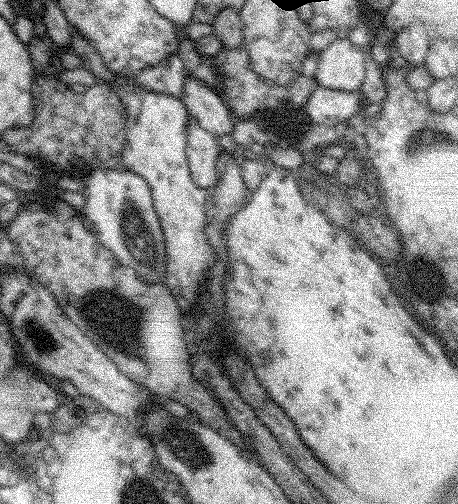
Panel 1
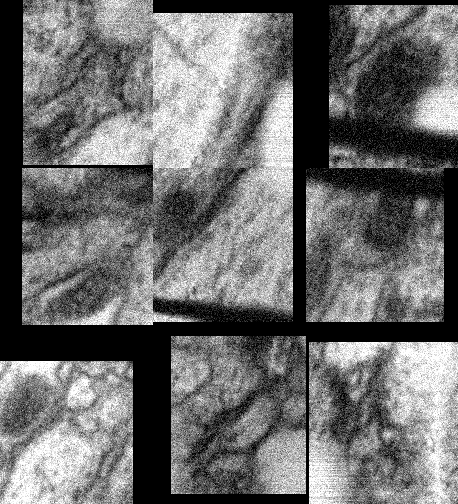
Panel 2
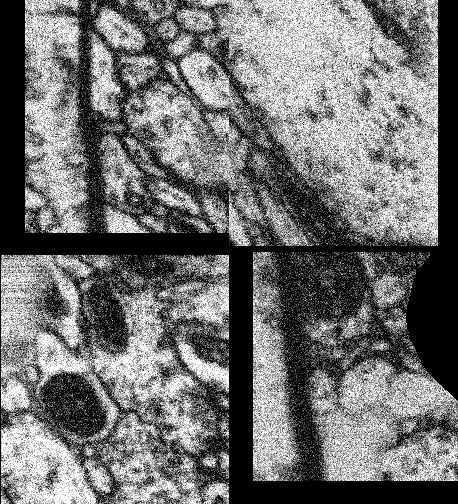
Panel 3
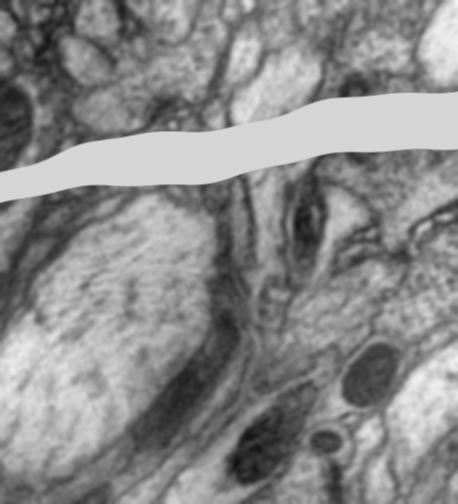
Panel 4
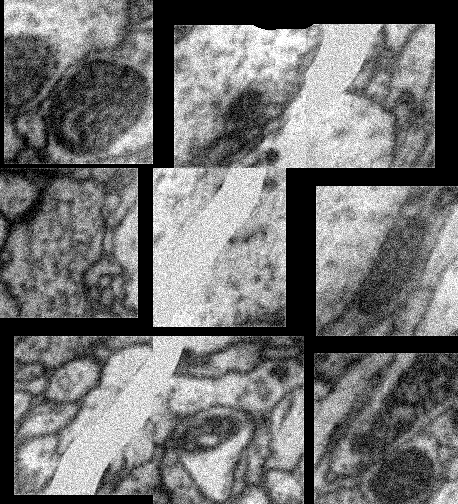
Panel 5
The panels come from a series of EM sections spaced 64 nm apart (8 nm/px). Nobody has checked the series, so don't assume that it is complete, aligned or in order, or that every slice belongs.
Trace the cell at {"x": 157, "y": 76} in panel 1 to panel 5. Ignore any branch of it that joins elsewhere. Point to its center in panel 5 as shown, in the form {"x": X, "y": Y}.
{"x": 46, "y": 418}

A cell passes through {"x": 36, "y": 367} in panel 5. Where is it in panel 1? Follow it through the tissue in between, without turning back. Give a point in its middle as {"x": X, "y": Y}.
{"x": 208, "y": 44}

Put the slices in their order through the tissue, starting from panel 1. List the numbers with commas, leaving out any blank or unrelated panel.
1, 2, 3, 4, 5

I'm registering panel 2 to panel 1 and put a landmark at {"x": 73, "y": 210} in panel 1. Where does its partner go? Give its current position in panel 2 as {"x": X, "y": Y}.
{"x": 376, "y": 374}

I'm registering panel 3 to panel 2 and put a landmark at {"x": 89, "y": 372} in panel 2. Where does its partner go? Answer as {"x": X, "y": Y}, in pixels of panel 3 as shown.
{"x": 7, "y": 374}

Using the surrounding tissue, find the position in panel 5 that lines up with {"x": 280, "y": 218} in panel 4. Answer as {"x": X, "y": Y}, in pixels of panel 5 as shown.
{"x": 210, "y": 403}

